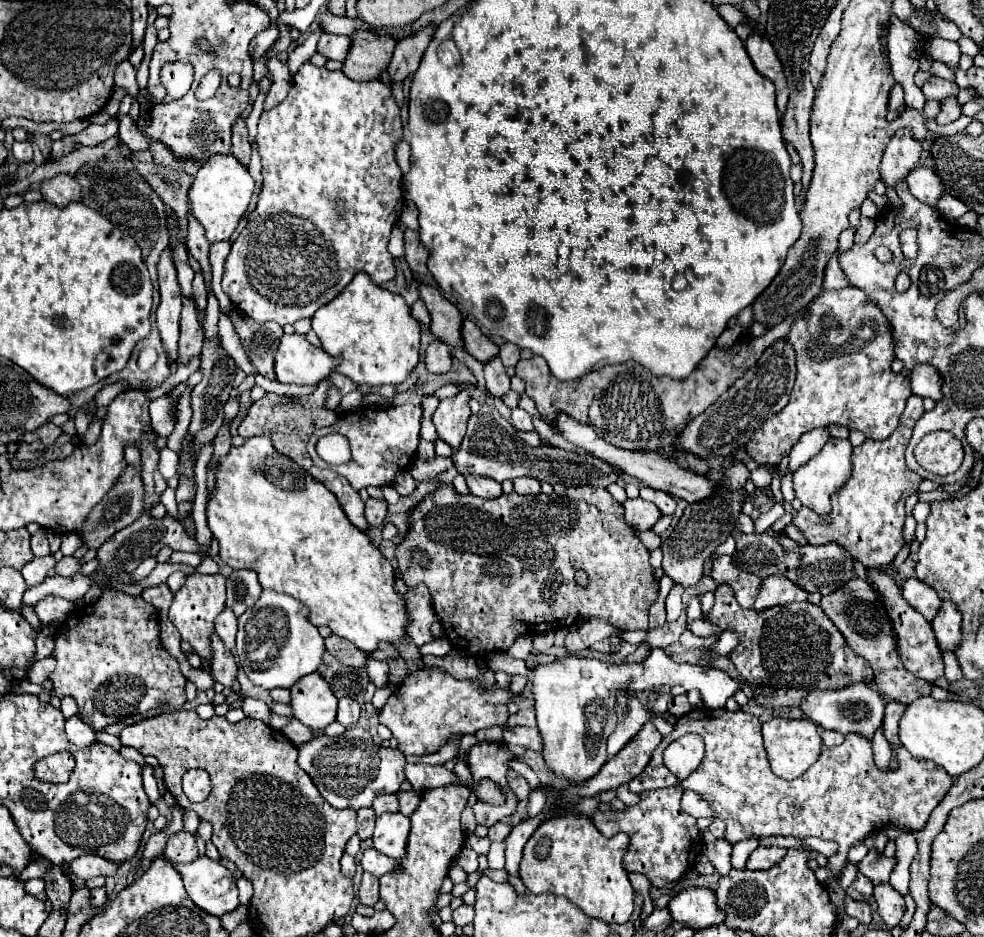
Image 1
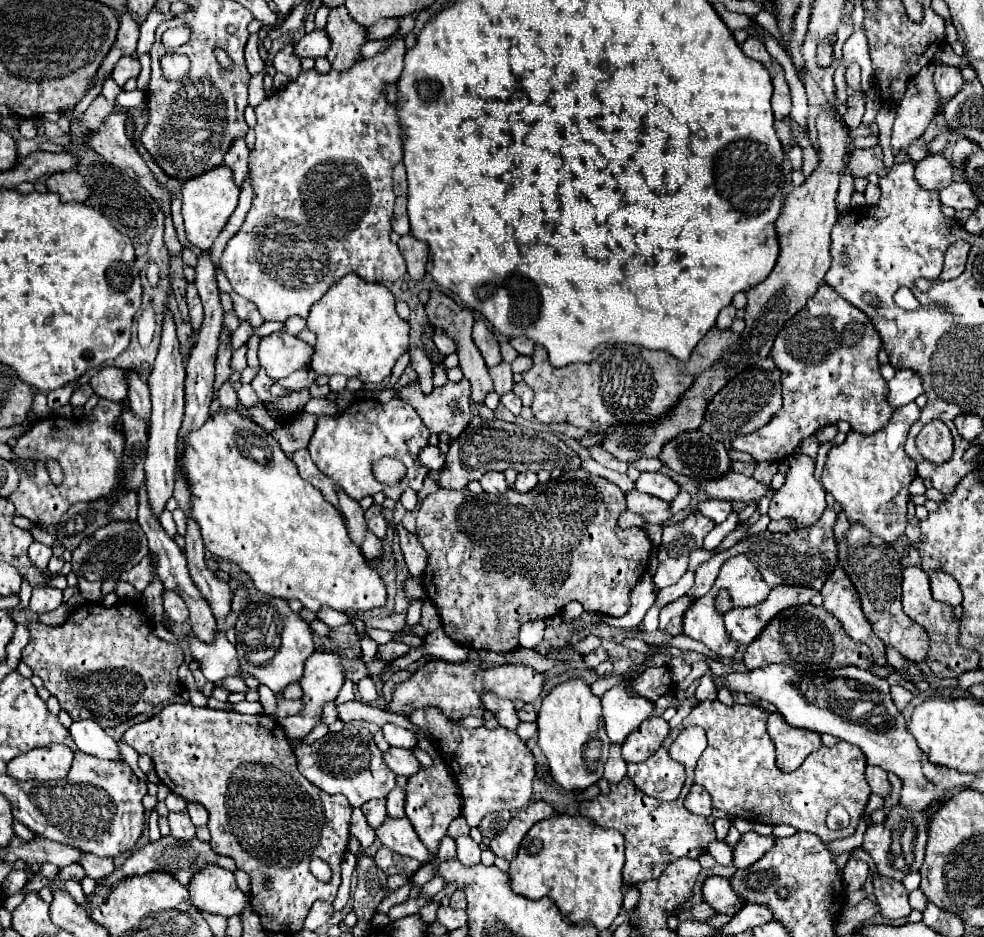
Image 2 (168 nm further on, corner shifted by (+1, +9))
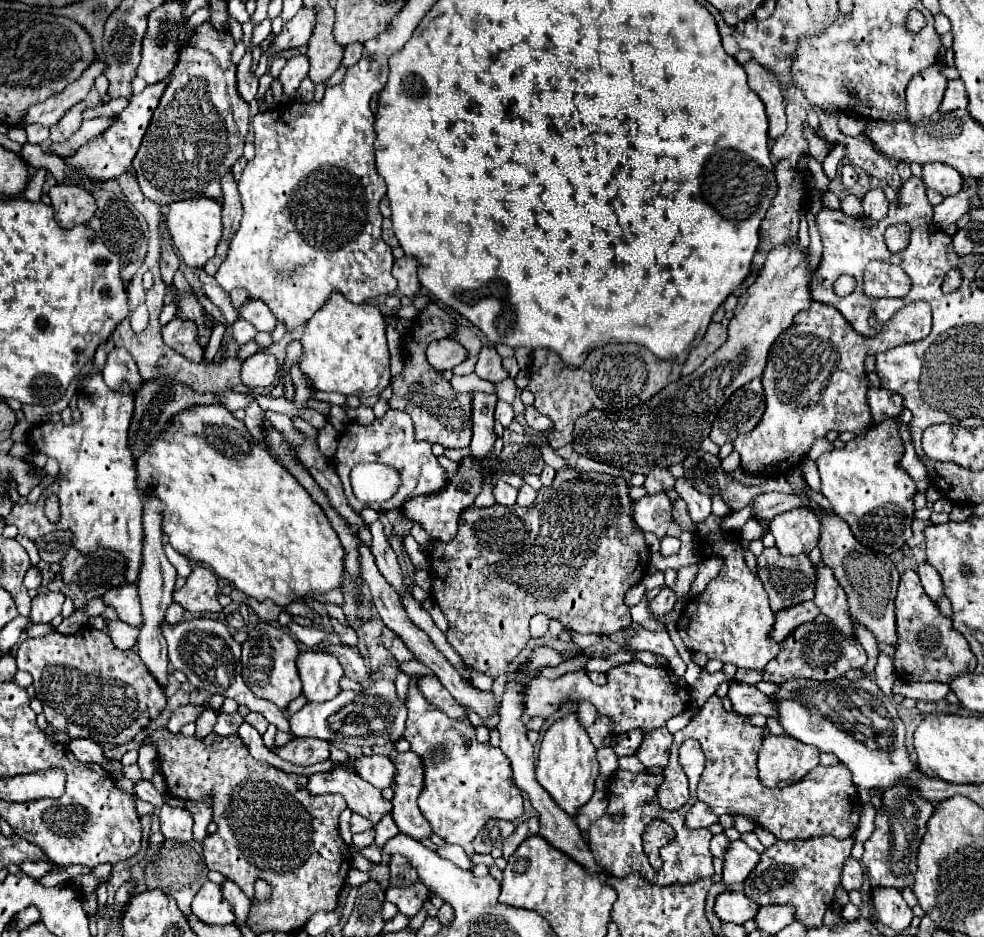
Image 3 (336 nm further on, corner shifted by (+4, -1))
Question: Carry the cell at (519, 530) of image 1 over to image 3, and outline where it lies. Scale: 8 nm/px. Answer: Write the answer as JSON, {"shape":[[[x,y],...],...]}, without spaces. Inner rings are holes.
{"shape":[[[563,468],[551,486],[539,490],[539,504],[529,508],[517,504],[467,508],[461,514],[457,538],[449,544],[433,544],[429,574],[433,580],[431,596],[449,620],[449,644],[469,668],[497,678],[525,648],[529,620],[537,612],[559,620],[579,634],[609,636],[631,626],[631,614],[623,596],[631,586],[639,584],[647,566],[649,546],[643,540],[643,532],[633,522],[633,502],[629,498],[627,480],[611,474]],[[501,596],[509,596],[509,602],[503,604]]]}

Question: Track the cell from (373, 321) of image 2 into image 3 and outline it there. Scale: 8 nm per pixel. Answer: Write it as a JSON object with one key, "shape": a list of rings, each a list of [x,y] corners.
{"shape":[[[333,294],[329,302],[307,322],[301,336],[303,354],[301,372],[313,388],[323,392],[339,392],[353,396],[379,396],[389,386],[389,348],[385,338],[385,320],[379,308],[369,304],[351,304],[341,294]]]}

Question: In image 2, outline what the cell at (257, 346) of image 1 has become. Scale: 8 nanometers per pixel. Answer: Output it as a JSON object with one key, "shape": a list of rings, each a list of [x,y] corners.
{"shape":[[[260,369],[256,377],[252,380],[251,385],[254,388],[256,394],[264,400],[264,402],[270,402],[272,396],[270,396],[270,387],[274,383],[264,369]]]}

